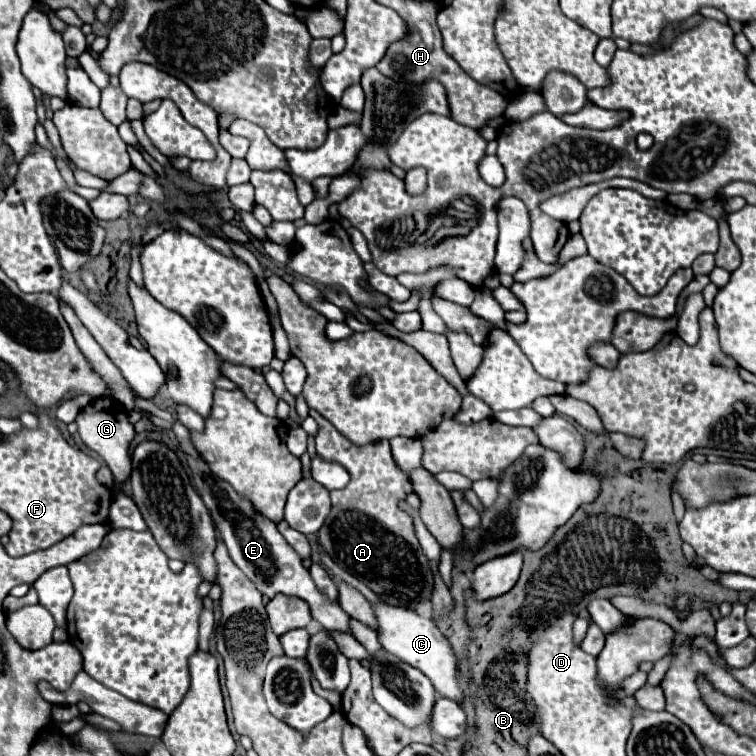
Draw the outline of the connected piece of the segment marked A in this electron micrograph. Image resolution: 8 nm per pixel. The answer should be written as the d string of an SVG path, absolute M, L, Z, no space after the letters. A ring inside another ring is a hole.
M310 411L310 415L320 427L316 437L318 455L332 463L344 463L344 455L348 455L350 473L350 483L330 493L332 513L318 531L318 543L338 567L348 569L350 575L370 587L384 603L418 609L418 603L430 601L434 573L414 533L412 517L400 509L400 501L406 501L408 493L414 493L410 475L396 465L386 439L370 443L368 447L356 447L352 441L344 439L328 419L322 419L318 411Z

